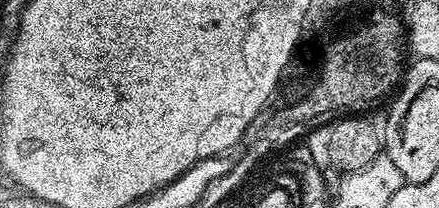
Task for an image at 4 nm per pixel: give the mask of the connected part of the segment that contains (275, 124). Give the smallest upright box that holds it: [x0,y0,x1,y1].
[220,16,406,188]

